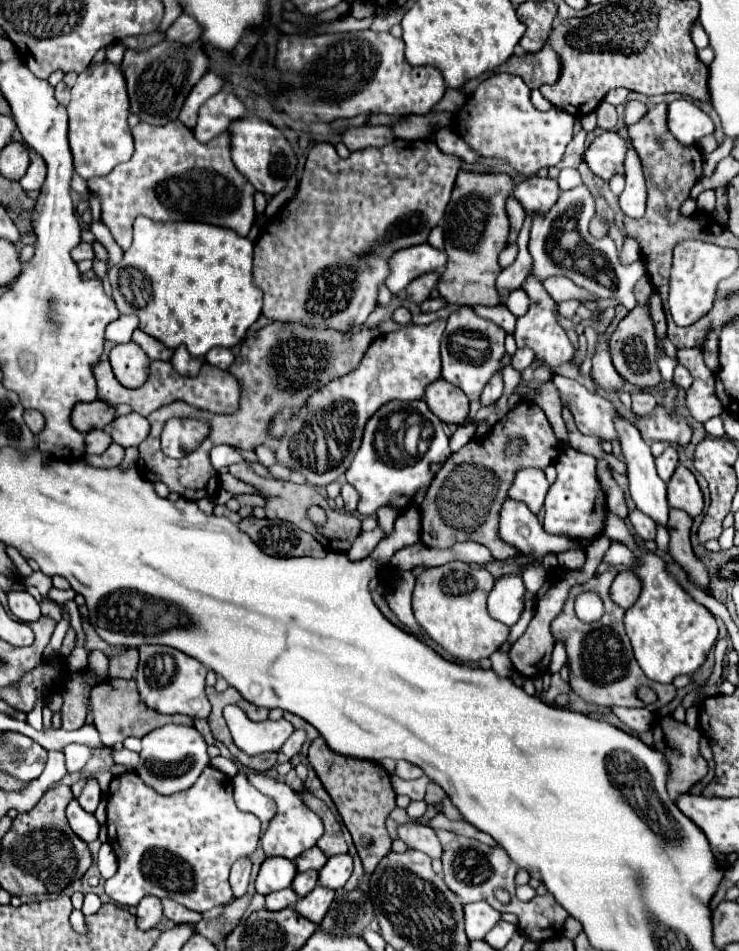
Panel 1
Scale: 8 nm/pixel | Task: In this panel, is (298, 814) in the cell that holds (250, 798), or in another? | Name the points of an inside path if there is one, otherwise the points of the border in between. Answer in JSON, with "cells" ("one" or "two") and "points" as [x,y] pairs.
{"cells":"two","points":[[245,774],[247,780],[256,789],[258,789],[258,791],[261,791],[264,795],[271,797],[276,802],[276,816],[265,826]]}

